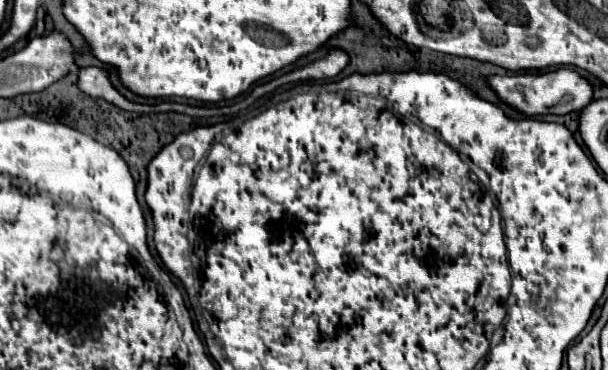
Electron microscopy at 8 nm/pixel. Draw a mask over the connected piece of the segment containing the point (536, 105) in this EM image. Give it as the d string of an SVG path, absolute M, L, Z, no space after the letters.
M558 68L550 74L522 74L522 76L488 76L488 86L496 92L500 102L520 110L526 116L538 114L568 114L580 112L592 102L592 86L572 68Z

